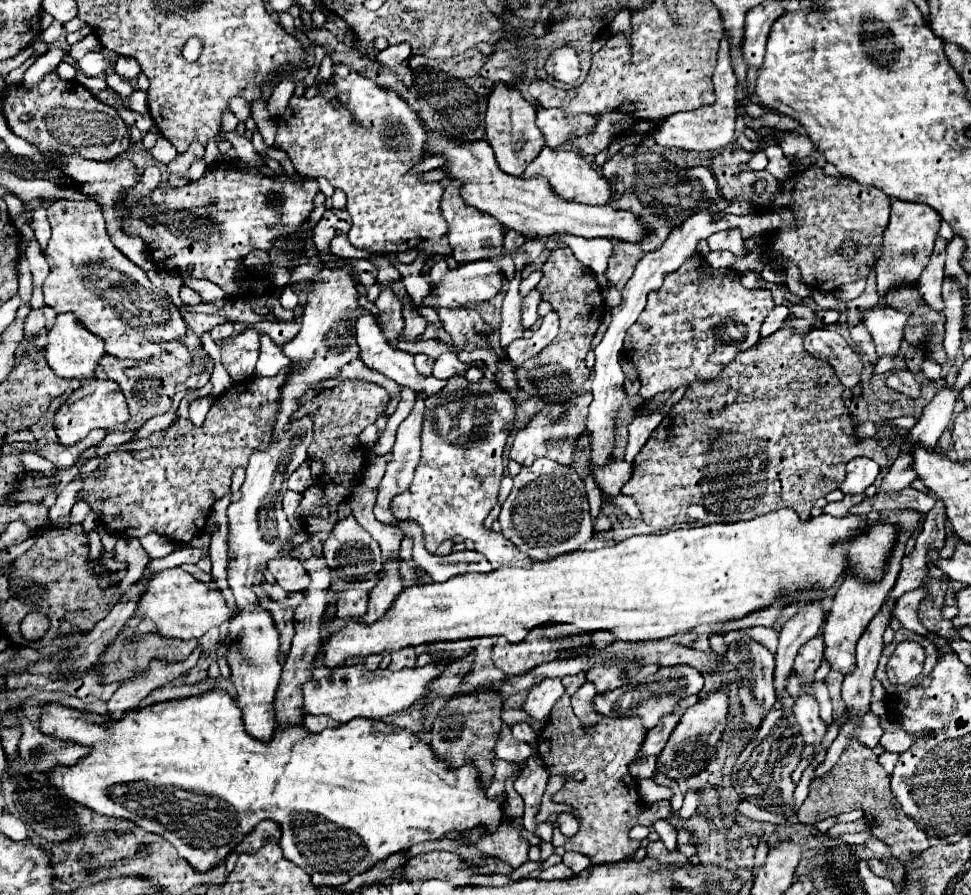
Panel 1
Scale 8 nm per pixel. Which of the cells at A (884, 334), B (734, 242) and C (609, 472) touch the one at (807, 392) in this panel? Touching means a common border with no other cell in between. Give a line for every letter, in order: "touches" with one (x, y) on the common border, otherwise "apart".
A: apart
B: apart
C: touches (627, 480)

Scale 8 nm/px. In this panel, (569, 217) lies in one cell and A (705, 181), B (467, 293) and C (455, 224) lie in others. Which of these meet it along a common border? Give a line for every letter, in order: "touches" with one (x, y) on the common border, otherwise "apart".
A: touches (639, 221)
B: apart
C: touches (476, 207)

